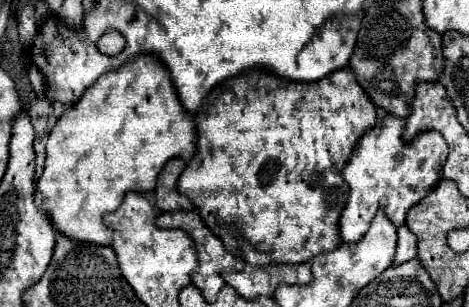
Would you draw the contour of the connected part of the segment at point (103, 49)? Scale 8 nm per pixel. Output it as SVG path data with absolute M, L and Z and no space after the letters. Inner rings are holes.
M110 29L98 40L96 46L101 53L115 56L124 49L125 39L118 31Z

